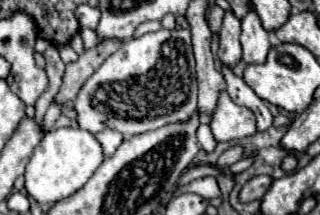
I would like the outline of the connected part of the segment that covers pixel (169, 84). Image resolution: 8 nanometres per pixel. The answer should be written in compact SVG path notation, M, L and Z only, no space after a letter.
M158 30L144 34L140 38L132 38L124 42L120 50L116 50L106 62L84 82L76 100L76 122L82 130L92 134L112 128L122 132L124 136L142 134L148 130L156 130L160 126L168 126L172 122L188 122L196 112L196 72L194 72L194 58L192 58L192 34L188 30Z

